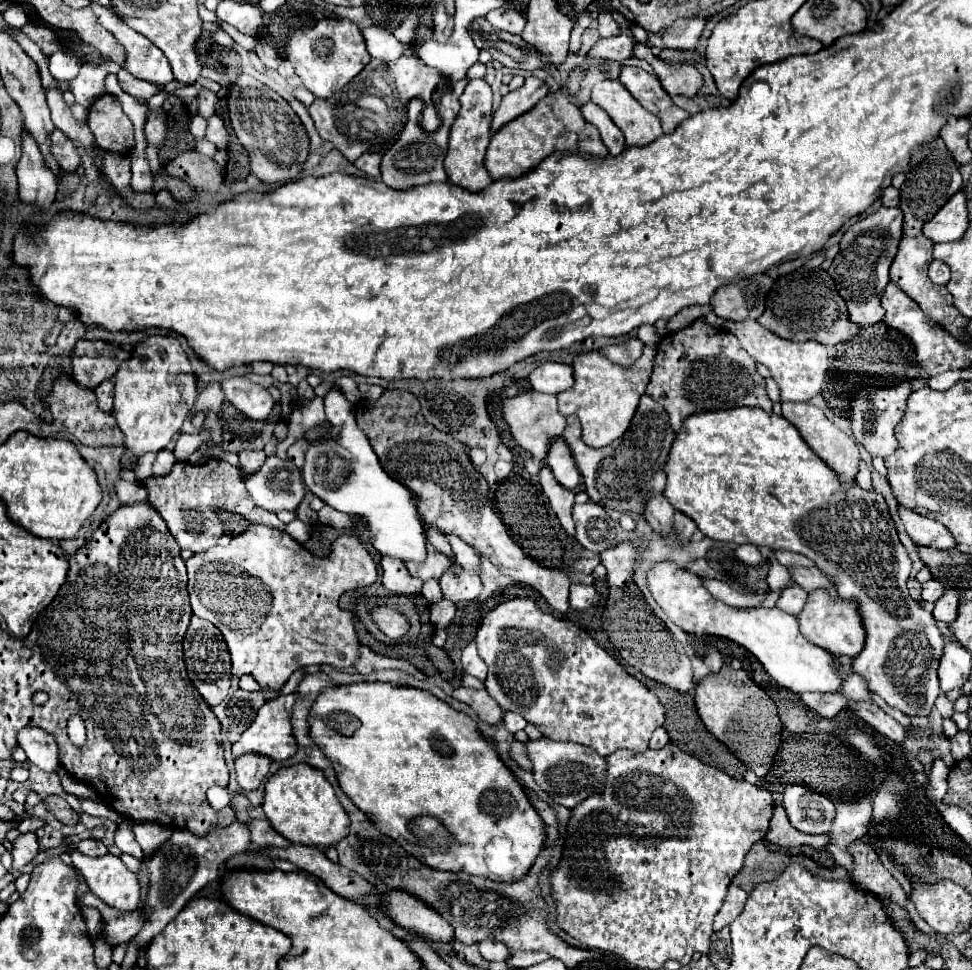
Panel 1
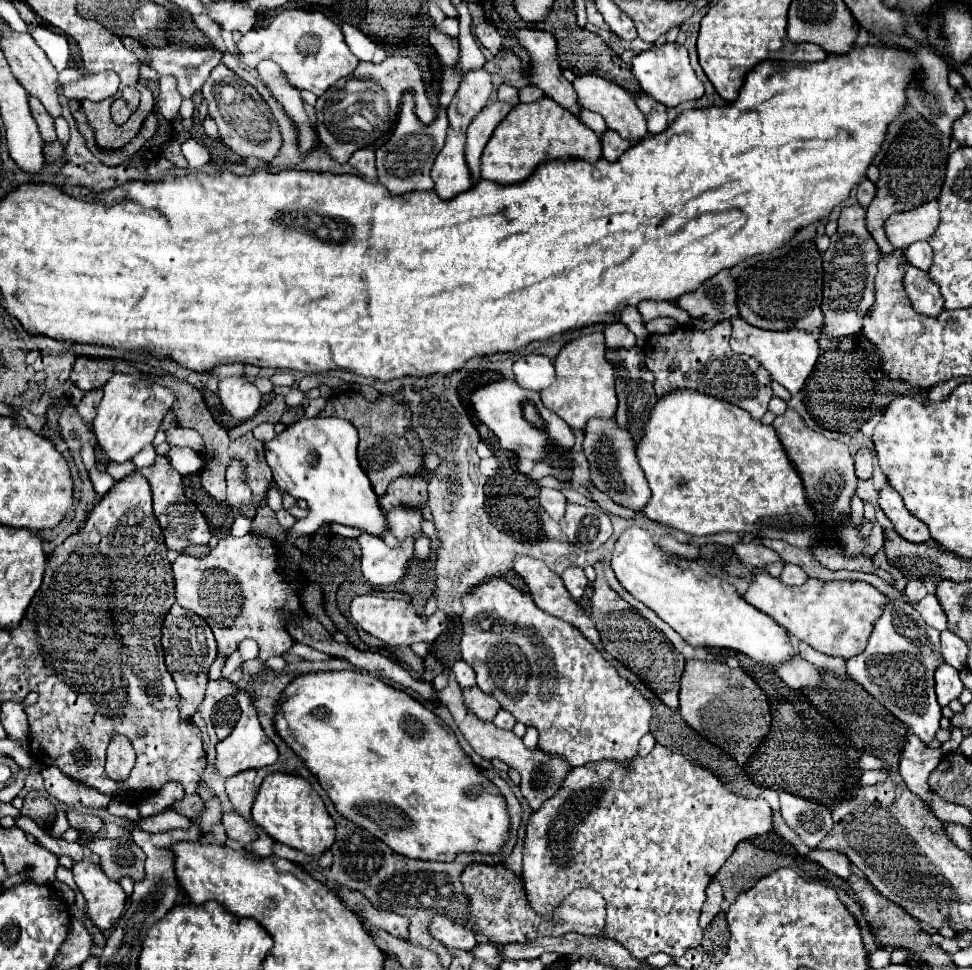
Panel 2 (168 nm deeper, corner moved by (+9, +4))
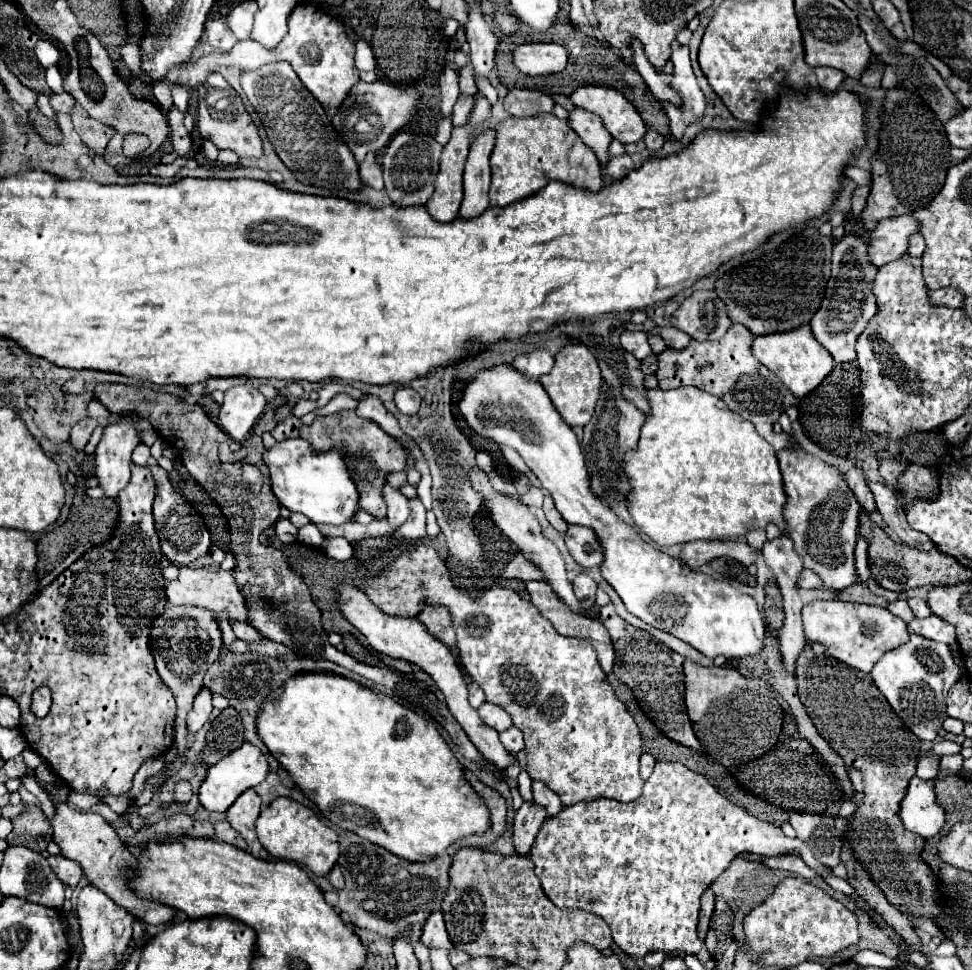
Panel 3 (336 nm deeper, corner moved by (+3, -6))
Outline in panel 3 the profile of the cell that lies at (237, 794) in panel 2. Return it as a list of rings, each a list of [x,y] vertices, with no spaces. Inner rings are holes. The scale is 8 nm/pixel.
[[[245,790],[235,804],[227,810],[227,822],[245,838],[247,846],[253,848],[257,844],[257,836],[255,836],[255,820],[261,812],[261,798],[257,796],[257,792]]]

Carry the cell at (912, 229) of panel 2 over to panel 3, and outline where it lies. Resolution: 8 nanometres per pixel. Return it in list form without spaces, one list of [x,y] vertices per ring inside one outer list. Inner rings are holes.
[[[903,214],[897,218],[887,218],[869,232],[867,256],[871,264],[881,268],[887,262],[901,258],[907,252],[907,238],[919,232],[919,222],[911,214]]]

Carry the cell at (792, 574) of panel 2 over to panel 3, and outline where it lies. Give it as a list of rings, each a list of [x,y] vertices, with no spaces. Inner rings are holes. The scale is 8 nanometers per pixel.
[[[803,570],[801,572],[801,576],[799,576],[799,588],[821,588],[823,586],[823,582],[821,582],[821,578],[813,572],[813,570]]]

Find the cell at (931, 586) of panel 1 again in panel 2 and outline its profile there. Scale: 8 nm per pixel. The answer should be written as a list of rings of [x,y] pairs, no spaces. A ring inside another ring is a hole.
[[[909,580],[903,592],[909,596],[909,600],[911,600],[911,602],[919,602],[921,598],[925,598],[925,596],[927,596],[927,590],[925,590],[925,586],[923,586],[923,582],[921,582],[921,580]]]

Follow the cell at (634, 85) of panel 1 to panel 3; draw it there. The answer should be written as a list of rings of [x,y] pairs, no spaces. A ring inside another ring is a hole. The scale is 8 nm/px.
[[[647,130],[647,134],[645,134],[645,146],[647,146],[647,150],[651,150],[651,152],[655,152],[655,150],[659,150],[663,144],[665,144],[665,138],[661,136],[661,134],[657,134],[655,130]]]

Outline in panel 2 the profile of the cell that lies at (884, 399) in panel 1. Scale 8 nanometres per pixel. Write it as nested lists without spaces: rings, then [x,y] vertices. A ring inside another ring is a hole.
[[[861,448],[861,450],[855,454],[855,470],[857,470],[857,478],[859,478],[859,480],[871,478],[871,472],[873,472],[871,464],[873,464],[873,450]]]

